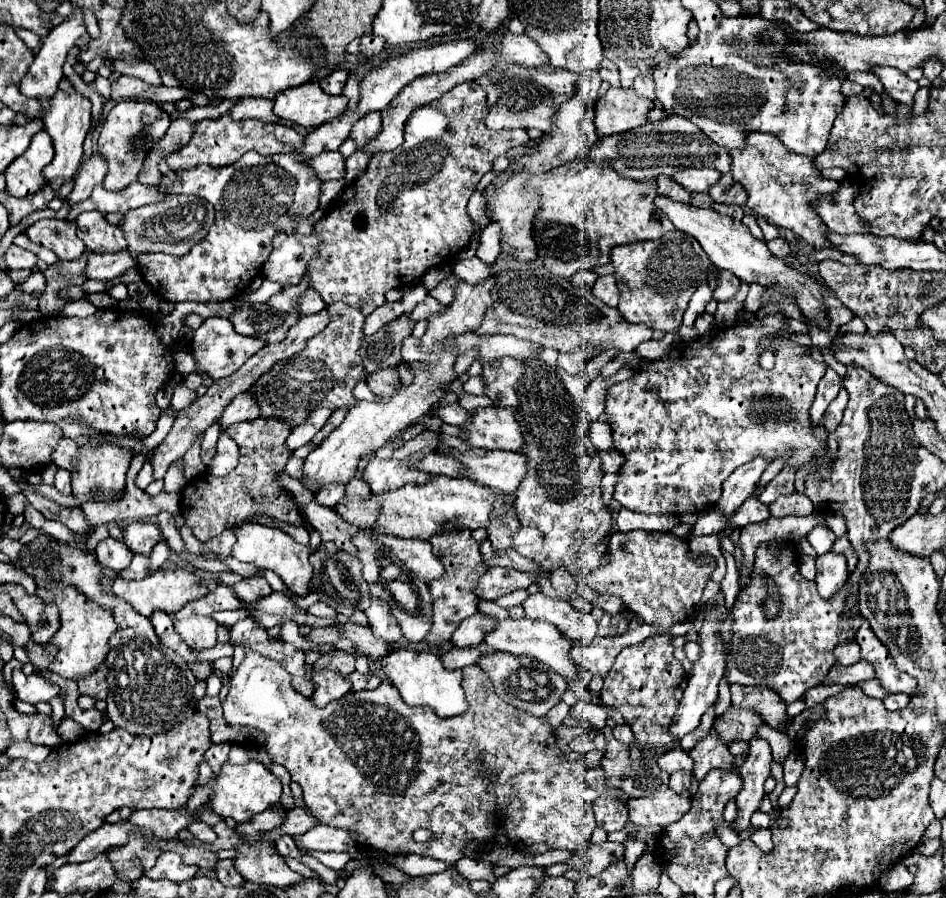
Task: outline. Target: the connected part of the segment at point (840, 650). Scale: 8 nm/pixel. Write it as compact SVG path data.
M848 642L836 648L836 662L838 664L856 664L860 660L860 648L856 642Z

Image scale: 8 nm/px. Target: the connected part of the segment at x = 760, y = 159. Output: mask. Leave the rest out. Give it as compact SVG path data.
M752 132L748 134L746 142L748 146L742 152L738 150L730 152L732 156L730 174L748 192L748 202L746 202L748 208L758 216L764 216L770 224L792 230L796 236L804 238L810 246L828 248L828 240L826 240L828 228L820 222L816 212L812 212L810 202L820 196L828 196L836 192L840 184L836 180L822 178L820 170L812 164L812 160L808 160L808 156L788 152L788 148L784 148L784 144L780 144L776 136Z

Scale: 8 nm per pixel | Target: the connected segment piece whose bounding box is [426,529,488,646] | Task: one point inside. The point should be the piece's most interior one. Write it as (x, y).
(454, 599)

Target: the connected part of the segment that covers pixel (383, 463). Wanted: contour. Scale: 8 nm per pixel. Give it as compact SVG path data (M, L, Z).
M412 456L408 460L378 460L378 458L370 458L368 466L364 468L364 480L368 482L370 490L374 494L378 492L388 492L388 490L396 490L402 484L414 482L414 484L424 484L430 480L432 474L424 474L424 472L416 472L410 468L412 462L418 462L422 456Z

